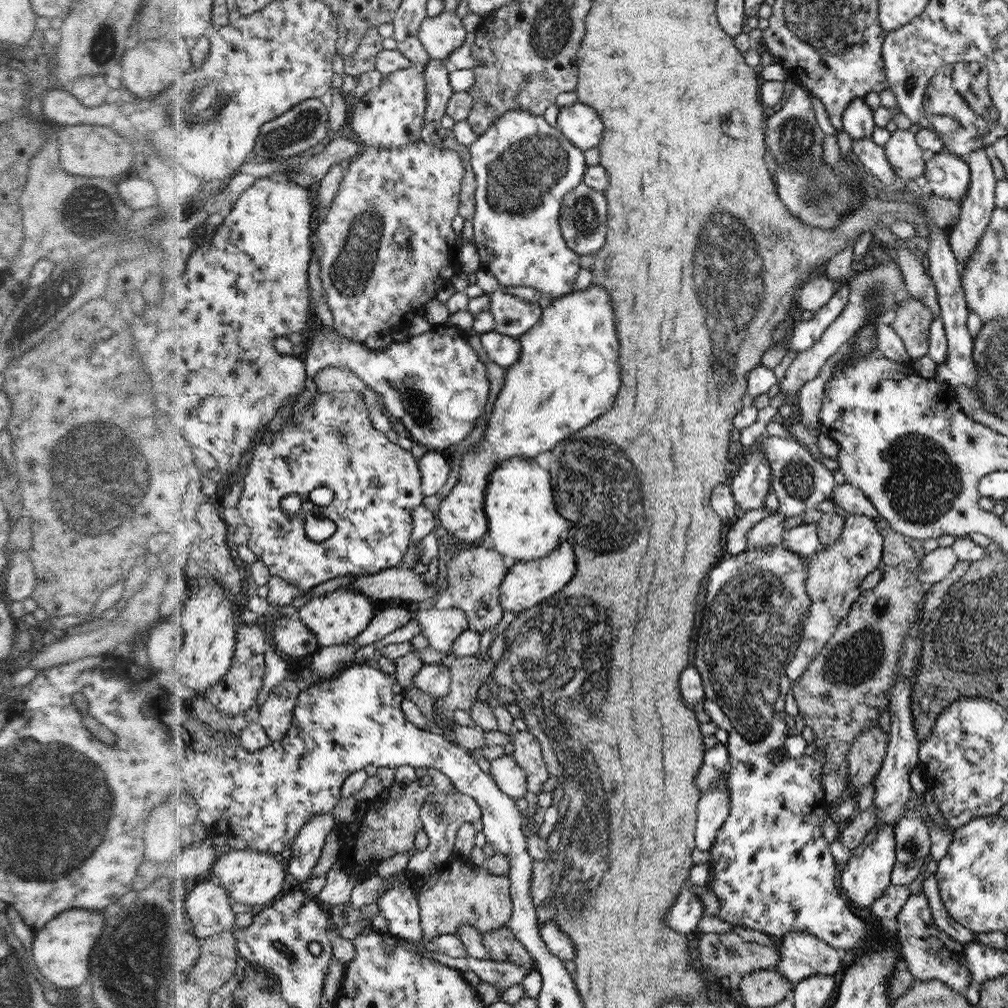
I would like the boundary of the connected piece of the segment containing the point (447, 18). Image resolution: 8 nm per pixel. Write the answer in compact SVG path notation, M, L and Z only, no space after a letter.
M443 10L439 15L426 17L420 27L420 43L429 59L444 60L461 48L466 29L454 10Z

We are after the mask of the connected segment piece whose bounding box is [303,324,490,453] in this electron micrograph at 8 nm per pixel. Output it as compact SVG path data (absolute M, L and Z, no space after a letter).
M442 324L432 330L409 336L405 341L397 341L388 348L374 350L364 345L364 341L352 340L340 334L336 327L322 325L310 333L312 340L308 355L303 357L307 362L307 371L312 387L316 375L323 368L343 366L357 372L376 393L384 398L386 413L398 417L404 423L408 435L422 445L427 451L448 453L462 443L468 435L476 430L476 424L484 416L488 406L490 382L486 377L486 364L478 357L478 352L468 343L466 332L452 324Z

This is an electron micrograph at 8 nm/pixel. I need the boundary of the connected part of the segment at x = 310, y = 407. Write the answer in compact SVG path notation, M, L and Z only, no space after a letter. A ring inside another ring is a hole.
M312 388L297 407L304 407L306 414L302 418L291 418L292 423L285 422L283 430L270 432L263 437L262 442L255 448L254 458L249 466L249 471L245 476L245 489L242 495L241 501L237 506L240 516L242 516L244 522L251 529L251 538L248 542L248 546L258 556L258 560L265 562L270 568L273 576L279 576L289 580L292 584L302 588L307 595L310 590L314 590L316 586L328 582L328 580L334 580L338 576L349 575L371 575L382 572L389 568L396 568L403 564L404 559L407 558L408 551L411 550L412 535L414 535L415 528L415 510L420 506L420 503L424 500L422 489L422 476L420 472L419 461L416 460L416 456L412 452L404 449L398 442L394 442L390 439L389 434L380 433L380 430L374 428L374 422L370 418L370 408L364 400L364 394L358 392L358 390L350 390L349 392L336 392L336 393L322 393L322 390ZM328 487L333 488L336 493L336 498L330 506L317 506L312 500L312 493L317 488ZM290 494L301 494L304 497L304 508L302 512L299 512L296 516L288 516L283 509L283 500L290 496ZM310 514L320 514L320 516L328 516L330 520L334 520L338 527L338 531L332 538L316 542L308 537L306 529L306 516Z

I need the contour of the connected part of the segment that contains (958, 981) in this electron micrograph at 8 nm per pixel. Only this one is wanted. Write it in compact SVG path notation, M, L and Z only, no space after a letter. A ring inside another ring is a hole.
M924 890L908 898L900 913L896 915L896 928L902 944L901 956L906 963L906 969L918 980L939 980L955 988L956 992L965 992L971 983L971 974L966 964L965 946L953 939L932 939L936 926L934 923L928 924L928 922L933 922L933 919ZM950 946L952 946L952 954L950 954Z

